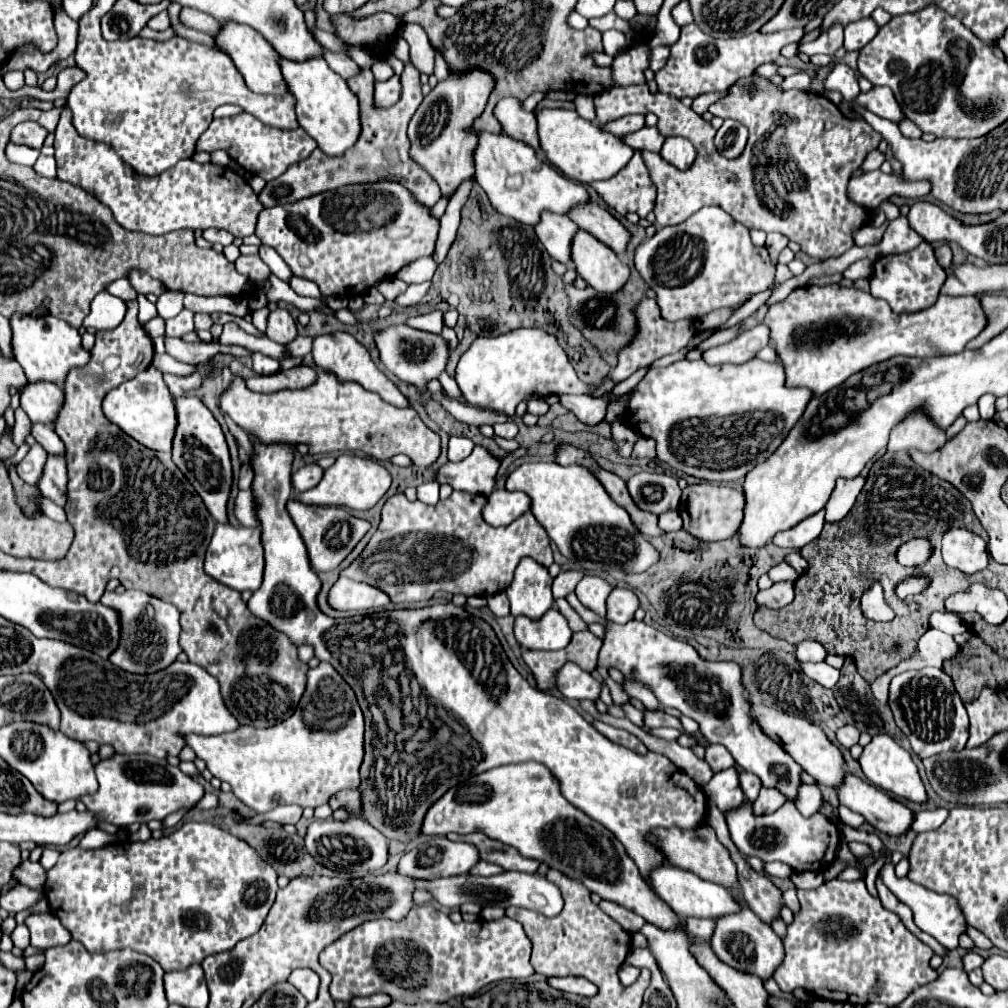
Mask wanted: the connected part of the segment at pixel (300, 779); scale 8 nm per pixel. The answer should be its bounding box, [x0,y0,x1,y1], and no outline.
[183,662,363,814]

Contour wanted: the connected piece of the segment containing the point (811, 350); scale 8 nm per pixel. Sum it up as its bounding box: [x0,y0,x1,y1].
[765,284,987,396]

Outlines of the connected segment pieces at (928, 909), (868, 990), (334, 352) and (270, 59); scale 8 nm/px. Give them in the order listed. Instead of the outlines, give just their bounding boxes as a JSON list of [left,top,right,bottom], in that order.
[[881,864,967,950],[773,880,937,1006],[313,332,409,406],[215,22,287,94]]

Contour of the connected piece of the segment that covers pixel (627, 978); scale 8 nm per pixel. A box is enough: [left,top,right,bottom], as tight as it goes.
[619,964,639,986]

